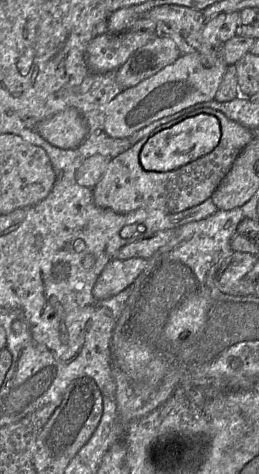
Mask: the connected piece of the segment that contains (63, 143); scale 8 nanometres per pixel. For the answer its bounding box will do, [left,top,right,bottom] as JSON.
[35,108,86,149]

